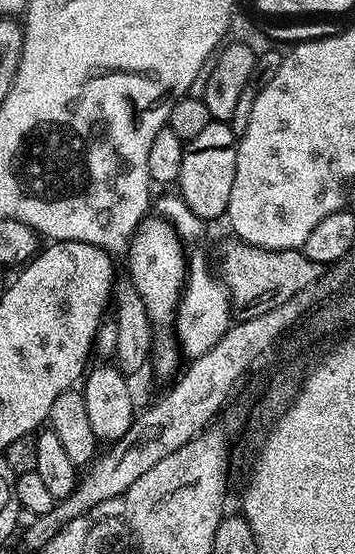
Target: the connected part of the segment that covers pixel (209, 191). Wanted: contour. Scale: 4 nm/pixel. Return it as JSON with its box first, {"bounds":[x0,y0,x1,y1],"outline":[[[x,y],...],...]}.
{"bounds":[176,121,238,221],"outline":[[[210,121],[207,129],[202,129],[199,137],[188,140],[185,143],[183,153],[183,169],[179,169],[179,177],[176,186],[179,189],[179,196],[184,200],[191,211],[204,221],[222,218],[227,209],[227,201],[231,201],[231,185],[235,181],[235,157],[237,156],[238,136],[234,135],[228,123]]]}

